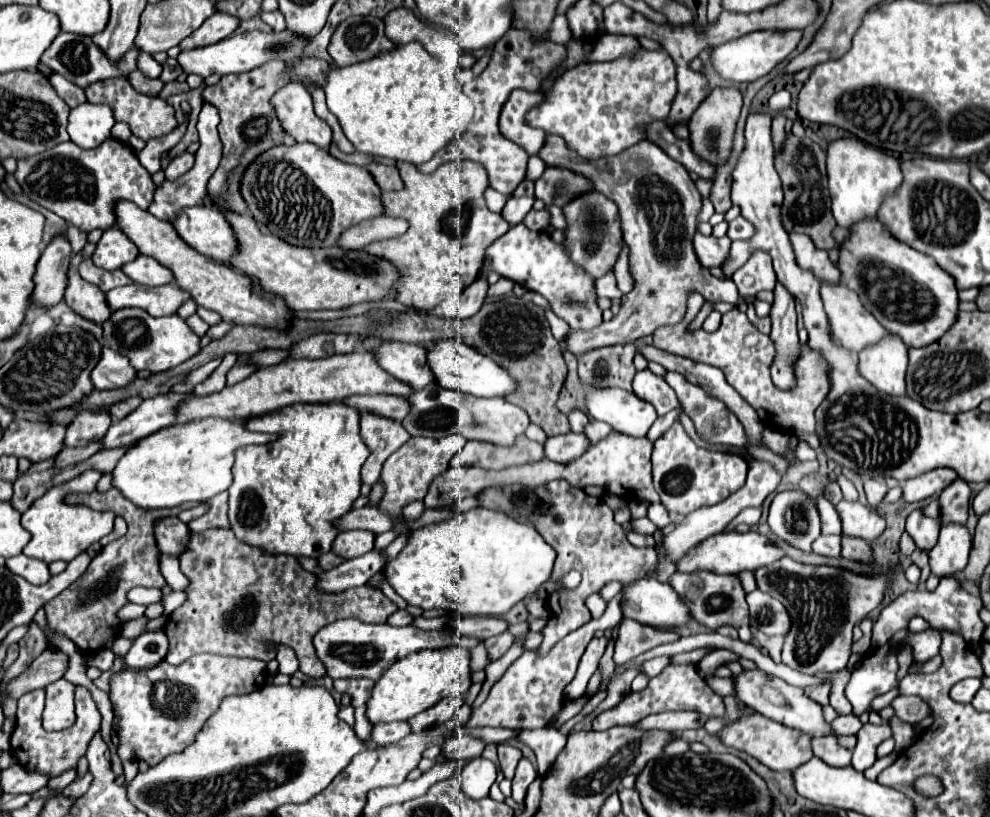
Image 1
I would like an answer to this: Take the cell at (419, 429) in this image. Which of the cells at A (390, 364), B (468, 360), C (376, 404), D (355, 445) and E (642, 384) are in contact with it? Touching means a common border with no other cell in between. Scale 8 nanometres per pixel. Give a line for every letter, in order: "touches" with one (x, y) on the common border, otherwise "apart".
A: touches (424, 387)
B: touches (468, 393)
C: touches (409, 410)
D: apart
E: apart

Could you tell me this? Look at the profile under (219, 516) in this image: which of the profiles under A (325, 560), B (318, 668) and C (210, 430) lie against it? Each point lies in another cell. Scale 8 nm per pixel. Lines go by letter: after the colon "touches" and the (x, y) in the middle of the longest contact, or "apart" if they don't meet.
A: apart
B: touches (211, 528)
C: touches (218, 493)

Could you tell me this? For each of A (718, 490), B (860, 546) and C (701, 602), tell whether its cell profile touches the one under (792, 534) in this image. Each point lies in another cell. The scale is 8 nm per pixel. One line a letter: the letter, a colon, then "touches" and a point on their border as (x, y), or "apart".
A: apart
B: apart
C: apart

